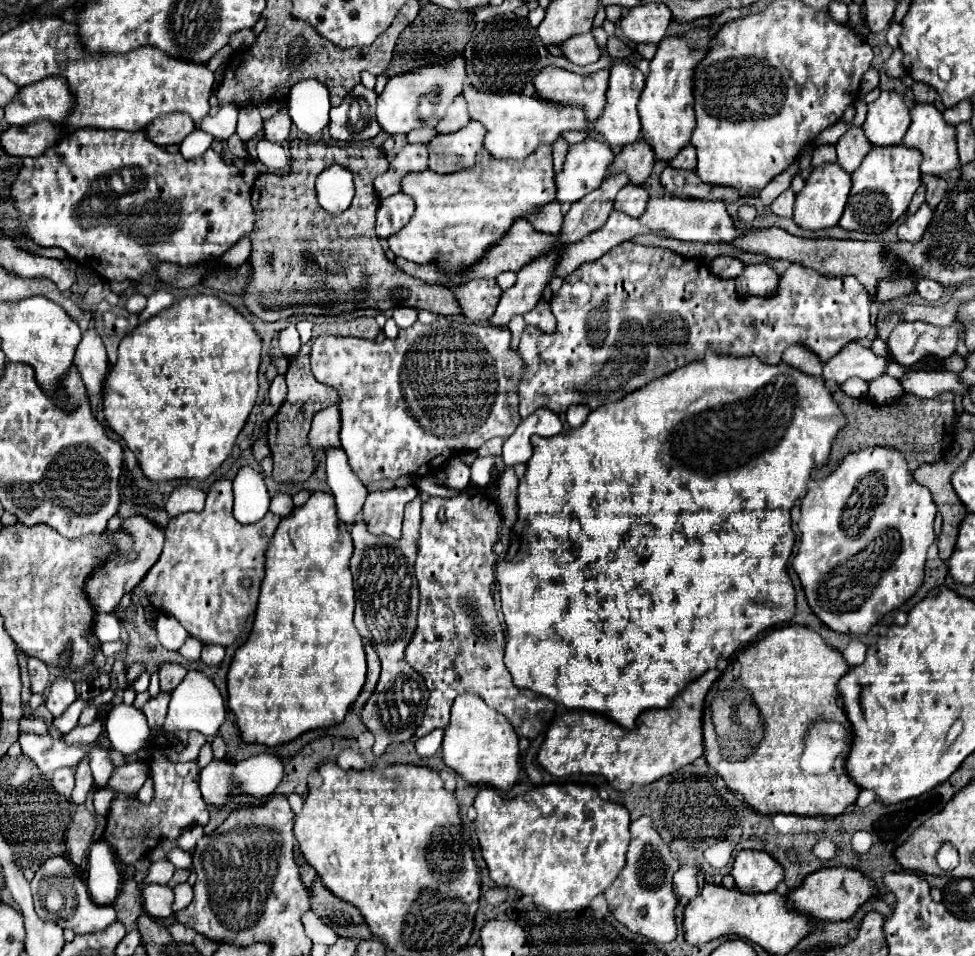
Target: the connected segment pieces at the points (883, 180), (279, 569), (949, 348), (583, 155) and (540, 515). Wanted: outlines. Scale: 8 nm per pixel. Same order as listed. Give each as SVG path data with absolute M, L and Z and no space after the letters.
M873 146L861 166L851 174L853 188L849 192L849 202L839 220L841 228L859 230L859 232L881 232L891 226L909 206L915 190L921 184L921 152L897 146Z
M313 492L309 500L293 508L289 518L281 518L265 554L265 578L259 592L253 630L247 642L235 652L229 674L229 708L237 716L237 726L245 742L277 746L315 728L341 722L361 692L367 674L367 661L361 638L353 624L355 592L349 570L353 540L347 526L337 518L333 496Z
M899 322L889 334L887 346L901 366L911 366L927 354L947 358L957 346L957 326L937 328L925 322Z
M595 138L571 144L563 172L557 176L557 200L561 204L577 202L595 190L609 174L613 158L613 150Z
M713 352L705 354L705 358L701 362L693 362L687 366L681 366L677 370L673 370L673 374L667 374L665 378L657 378L653 382L649 382L649 386L635 390L633 394L627 394L625 398L605 404L601 406L601 410L593 410L587 420L579 426L579 428L569 428L563 430L561 434L553 436L553 438L533 438L533 456L527 462L527 472L519 482L519 518L513 526L513 534L511 534L511 546L507 556L497 564L497 582L499 582L499 594L501 594L501 610L505 616L505 624L507 624L507 646L505 646L505 666L513 676L513 682L519 688L527 688L533 690L541 696L547 696L549 700L563 704L567 710L573 708L583 708L583 710L593 710L593 712L603 712L609 718L613 718L613 722L617 722L621 728L625 730L633 730L637 716L647 710L647 708L665 708L669 706L669 702L673 702L673 698L677 698L677 694L681 694L681 690L685 690L685 686L693 680L697 680L705 670L717 668L719 658L731 658L741 646L745 646L747 642L755 640L761 632L775 628L779 624L785 624L793 618L795 614L795 586L789 578L787 572L787 562L795 544L795 536L791 530L791 508L795 504L797 498L803 498L803 494L807 494L809 490L809 482L811 472L815 466L825 466L829 456L831 456L831 444L837 438L841 426L845 426L845 416L841 414L841 408L837 406L837 402L833 402L831 392L825 386L823 378L815 378L815 376L807 376L801 370L791 368L789 364L763 364L761 360L757 360L755 356L745 356L745 358L727 358L727 356L717 356Z

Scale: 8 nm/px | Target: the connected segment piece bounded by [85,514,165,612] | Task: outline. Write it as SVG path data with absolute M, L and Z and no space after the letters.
M131 516L127 520L123 520L123 530L127 530L133 538L135 538L135 550L129 556L115 556L109 562L105 562L105 566L101 566L101 570L95 570L91 574L91 578L87 580L85 592L89 596L89 600L93 602L93 606L99 612L113 612L113 608L119 604L121 596L125 592L131 592L137 582L145 576L145 572L149 572L149 568L157 562L163 544L165 544L165 530L161 526L157 526L153 520L149 520L147 516Z

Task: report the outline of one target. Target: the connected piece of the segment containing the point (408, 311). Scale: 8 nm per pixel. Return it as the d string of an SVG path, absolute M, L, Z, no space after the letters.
M395 308L393 318L395 318L395 322L397 322L399 328L409 328L409 326L415 324L417 314L419 314L419 312L413 310L413 308Z

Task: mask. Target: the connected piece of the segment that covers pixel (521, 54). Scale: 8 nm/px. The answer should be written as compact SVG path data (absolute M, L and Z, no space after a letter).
M515 14L501 16L501 18L489 18L487 22L477 22L463 54L467 60L467 76L469 76L471 86L477 90L485 90L489 94L521 92L525 84L529 84L537 76L537 72L549 64L567 68L579 74L591 74L599 70L597 62L589 66L575 66L561 56L549 54L537 34L537 28L529 26L527 18L521 18Z

